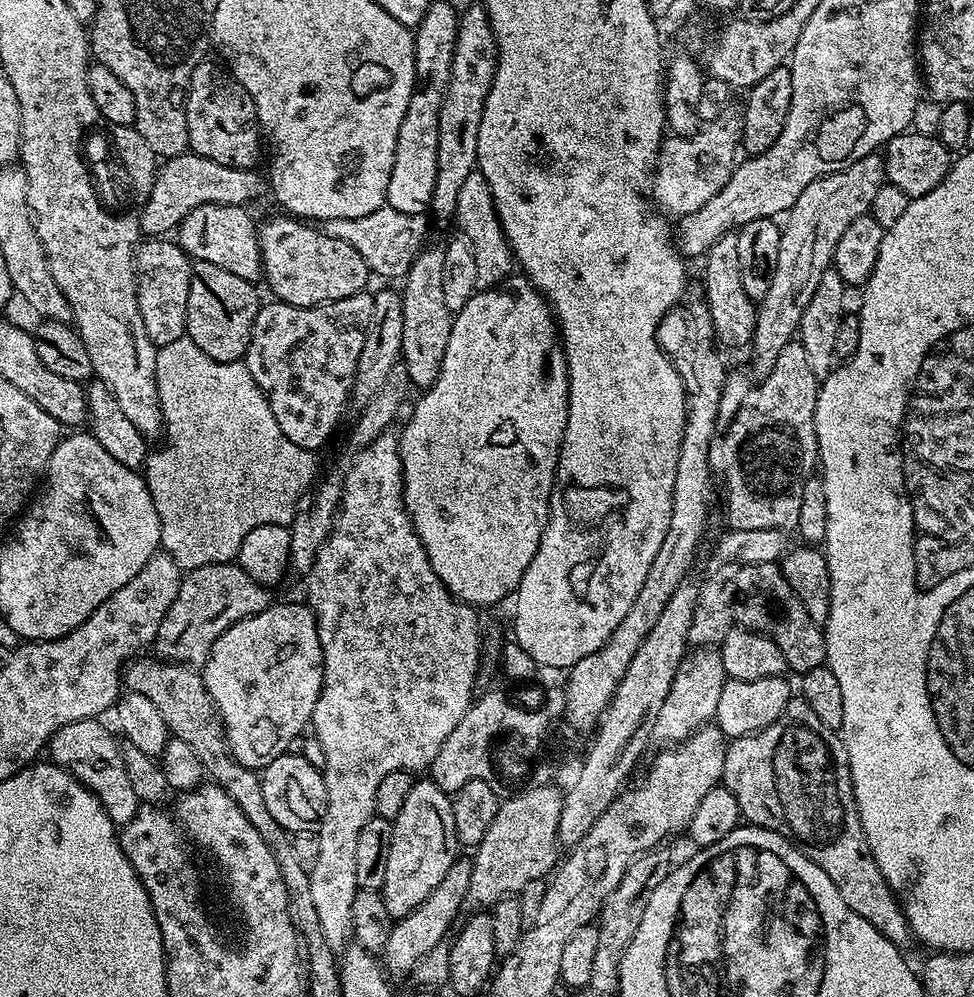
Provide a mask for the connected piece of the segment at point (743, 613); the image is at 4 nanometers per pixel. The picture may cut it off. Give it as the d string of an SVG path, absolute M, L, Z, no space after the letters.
M741 563L737 570L737 594L733 618L737 625L768 636L782 650L782 658L789 669L803 674L821 667L826 661L826 642L821 625L806 614L806 606L798 602L798 594L790 590L790 582L782 574L779 563Z

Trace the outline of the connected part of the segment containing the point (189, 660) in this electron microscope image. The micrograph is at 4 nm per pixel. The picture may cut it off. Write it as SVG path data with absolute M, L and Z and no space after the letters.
M236 562L207 564L185 571L178 586L178 598L174 598L170 610L166 610L166 618L162 618L162 626L158 626L155 655L174 664L204 665L214 642L222 633L238 621L256 616L273 603L274 596L268 592L271 591L254 582L254 578L242 571Z

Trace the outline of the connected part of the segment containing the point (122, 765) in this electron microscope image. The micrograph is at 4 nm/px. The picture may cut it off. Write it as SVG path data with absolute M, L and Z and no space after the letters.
M99 719L79 720L70 722L59 728L52 735L46 749L51 763L64 768L82 786L86 786L102 802L106 814L113 824L123 826L134 818L136 809L140 807L141 800L134 794L134 786L130 786L130 774L126 774L126 762L122 744L119 739L108 733L108 728Z

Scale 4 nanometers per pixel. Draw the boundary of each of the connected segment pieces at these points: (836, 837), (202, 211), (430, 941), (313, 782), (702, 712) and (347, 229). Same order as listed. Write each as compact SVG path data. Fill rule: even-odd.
M792 698L781 716L764 729L740 736L728 744L722 784L730 790L730 794L734 794L734 798L738 798L740 815L749 825L769 828L771 832L784 836L797 850L806 854L814 866L822 866L854 914L866 918L866 922L870 922L870 926L874 926L874 930L881 932L891 944L904 946L907 940L913 939L912 928L896 899L896 893L890 890L886 878L882 878L882 870L878 870L878 862L874 862L874 854L870 854L856 809L852 771L843 739L837 729L819 720L818 714L810 710L803 698Z
M207 204L190 210L178 229L181 250L193 262L214 262L214 266L222 266L222 270L238 274L238 278L259 281L264 270L260 261L260 234L257 221L252 221L248 211L247 207L239 204Z
M457 859L450 866L450 870L446 870L442 882L438 882L438 886L434 886L430 898L426 898L426 902L422 902L422 906L418 906L413 912L393 923L390 930L390 942L386 942L386 950L382 953L383 967L391 975L392 972L396 976L402 975L403 972L411 973L418 961L430 950L434 950L434 946L445 943L444 935L448 931L450 931L449 933L453 931L454 925L457 923L456 915L459 914L460 907L462 909L465 907L470 890L471 873L471 863L467 859Z
M285 754L274 758L274 762L263 768L260 776L262 798L266 802L266 807L270 809L274 822L278 822L278 826L285 828L288 833L315 833L326 814L328 805L324 773L313 766L303 754L292 755Z
M696 648L689 651L676 667L670 693L663 700L661 709L651 728L649 739L658 746L671 746L687 740L705 727L713 718L720 702L722 686L728 677L719 651L714 648Z
M387 206L374 210L374 214L362 214L362 218L330 218L319 221L322 234L330 234L330 238L338 238L346 242L346 246L354 246L358 254L362 254L362 262L366 262L369 273L373 277L385 276L385 281L402 278L410 270L414 258L429 243L428 216L404 214Z

